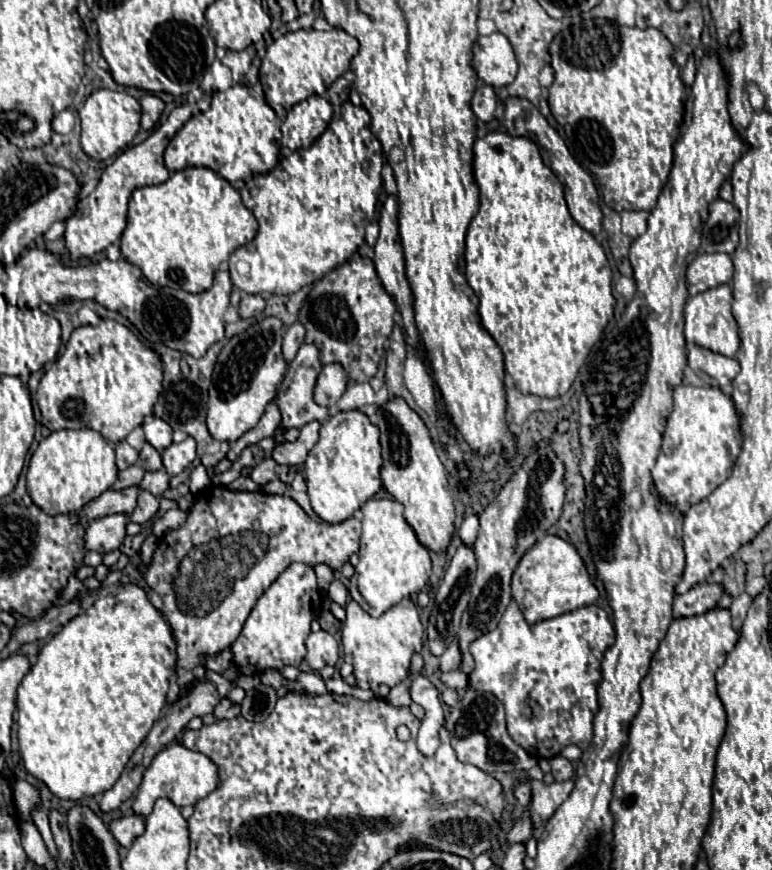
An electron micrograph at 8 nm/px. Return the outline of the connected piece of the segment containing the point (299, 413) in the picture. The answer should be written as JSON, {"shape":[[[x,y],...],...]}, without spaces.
{"shape":[[[303,344],[297,352],[297,356],[293,358],[293,362],[287,366],[287,372],[283,376],[283,382],[279,386],[277,392],[277,402],[279,402],[279,410],[281,410],[281,428],[303,428],[305,424],[313,422],[313,420],[325,420],[329,416],[329,410],[319,404],[315,404],[313,400],[313,388],[315,388],[315,380],[321,372],[321,364],[319,364],[319,350],[315,348],[315,344]]]}

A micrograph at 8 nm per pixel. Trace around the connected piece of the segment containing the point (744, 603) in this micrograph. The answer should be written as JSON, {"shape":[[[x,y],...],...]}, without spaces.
{"shape":[[[743,592],[741,596],[737,596],[737,598],[733,598],[733,604],[731,604],[731,618],[733,618],[733,628],[735,630],[739,630],[741,628],[741,624],[743,624],[743,620],[745,620],[745,614],[747,614],[747,610],[749,610],[749,606],[751,606],[751,602],[753,602],[753,598],[747,594],[747,592]]]}

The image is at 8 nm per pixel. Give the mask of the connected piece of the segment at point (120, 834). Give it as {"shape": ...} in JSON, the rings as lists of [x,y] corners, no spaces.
{"shape":[[[135,814],[133,816],[123,816],[123,818],[113,820],[109,824],[109,830],[121,846],[131,846],[135,836],[139,836],[139,832],[143,832],[143,820]]]}

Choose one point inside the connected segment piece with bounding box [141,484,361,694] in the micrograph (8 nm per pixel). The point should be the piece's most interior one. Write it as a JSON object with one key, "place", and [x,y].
{"place":[209,573]}

